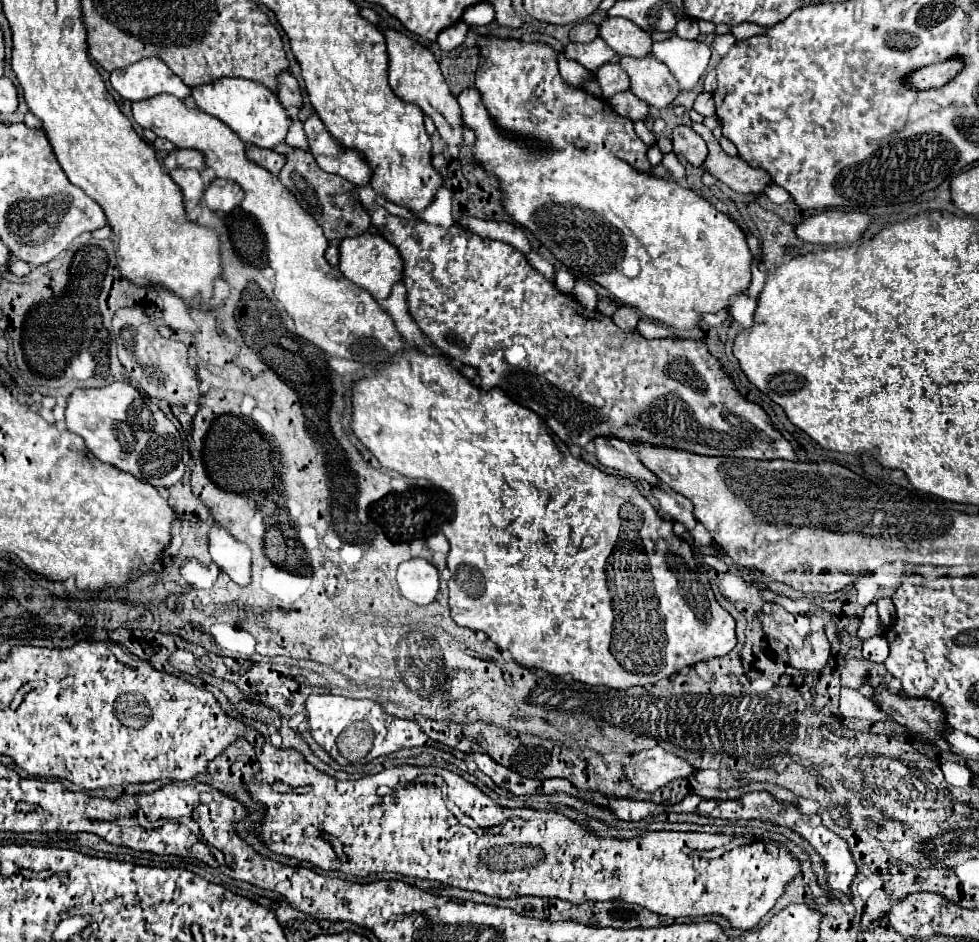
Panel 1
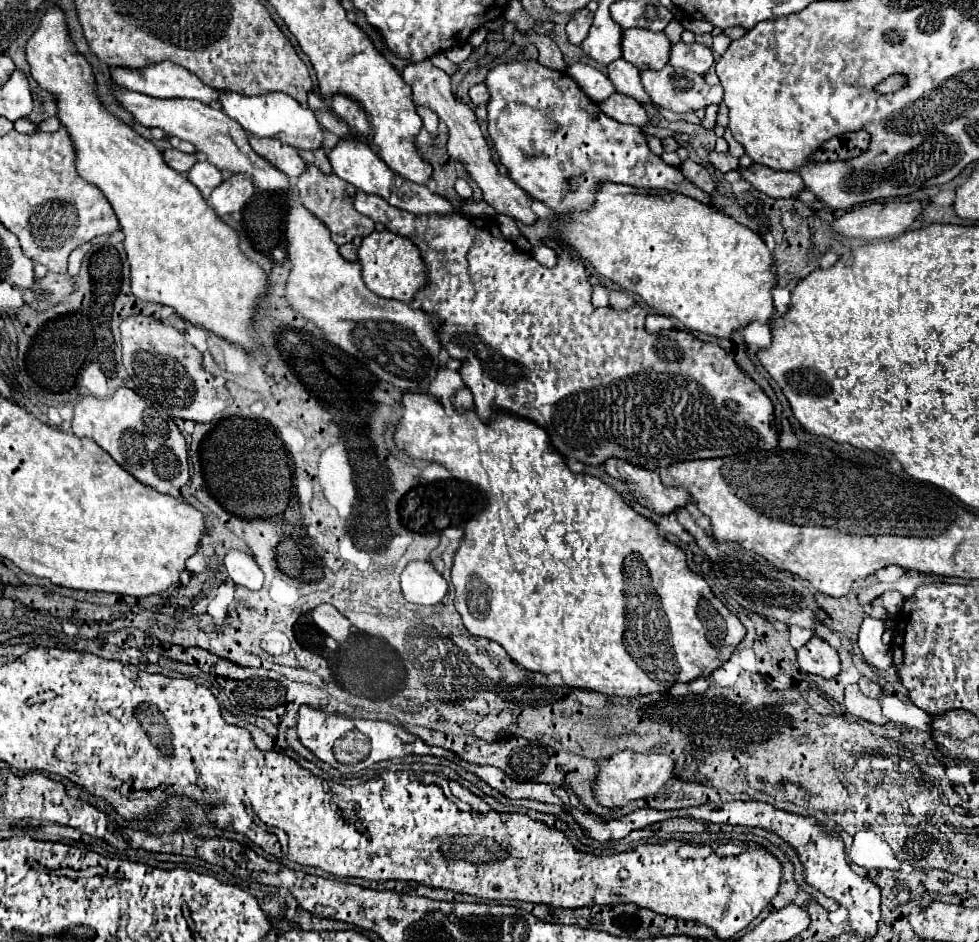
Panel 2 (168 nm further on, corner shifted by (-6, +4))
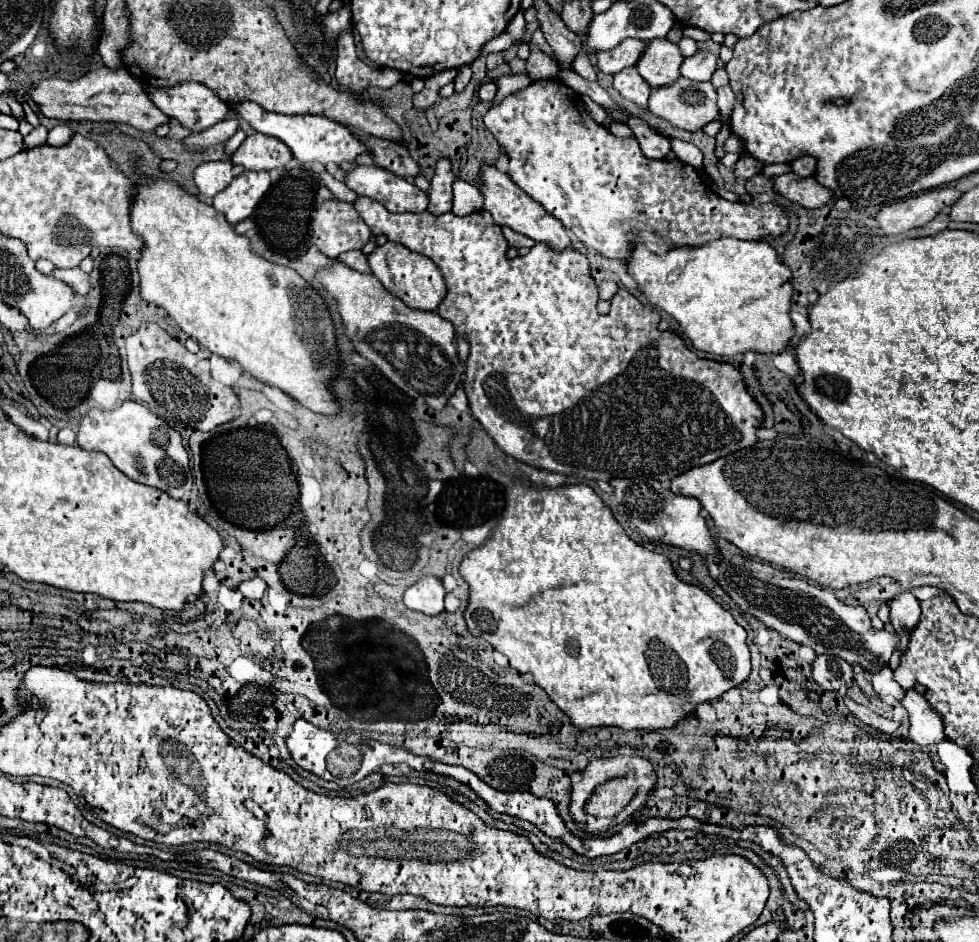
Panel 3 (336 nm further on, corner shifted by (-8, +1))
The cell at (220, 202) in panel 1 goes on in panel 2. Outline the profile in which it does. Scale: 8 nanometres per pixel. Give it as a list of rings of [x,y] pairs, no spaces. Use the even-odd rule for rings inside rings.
[[[234,174],[224,180],[218,188],[214,188],[210,196],[210,204],[218,216],[226,216],[244,208],[248,198],[254,194],[254,182],[248,174]]]

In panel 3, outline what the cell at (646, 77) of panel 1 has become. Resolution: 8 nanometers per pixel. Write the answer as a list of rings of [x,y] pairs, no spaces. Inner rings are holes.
[[[678,77],[672,85],[664,87],[654,87],[650,93],[648,109],[670,121],[672,125],[686,129],[686,131],[698,131],[702,129],[708,121],[718,119],[718,107],[716,107],[716,89],[712,83],[700,83],[700,81],[690,81],[686,77]]]

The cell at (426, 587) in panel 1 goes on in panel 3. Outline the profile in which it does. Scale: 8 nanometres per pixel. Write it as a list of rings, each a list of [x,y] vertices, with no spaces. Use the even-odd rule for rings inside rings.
[[[424,575],[406,589],[404,605],[426,615],[438,615],[444,611],[444,595],[446,589],[442,581],[432,575]]]

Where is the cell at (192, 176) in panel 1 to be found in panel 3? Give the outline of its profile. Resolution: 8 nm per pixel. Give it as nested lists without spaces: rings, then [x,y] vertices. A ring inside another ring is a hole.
[[[230,159],[222,161],[208,161],[194,169],[194,181],[198,185],[198,191],[206,197],[214,197],[222,189],[226,189],[232,183],[232,163]]]

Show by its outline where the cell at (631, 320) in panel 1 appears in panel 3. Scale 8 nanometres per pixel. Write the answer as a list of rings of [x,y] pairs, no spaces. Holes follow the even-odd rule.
[[[602,281],[600,285],[598,285],[598,291],[600,291],[600,299],[612,299],[616,293],[618,293],[618,285],[614,283],[614,281]]]

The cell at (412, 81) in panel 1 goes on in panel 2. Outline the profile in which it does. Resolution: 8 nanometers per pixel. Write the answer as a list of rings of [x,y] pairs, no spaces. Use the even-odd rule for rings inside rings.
[[[424,60],[424,62],[418,62],[418,64],[408,64],[402,72],[402,78],[406,84],[412,86],[412,98],[414,98],[414,104],[420,104],[420,106],[428,106],[432,108],[448,126],[448,154],[462,162],[464,168],[468,170],[468,174],[472,176],[472,180],[478,184],[478,188],[482,190],[482,198],[486,204],[490,204],[496,214],[504,214],[504,216],[510,216],[514,220],[520,220],[522,224],[526,226],[532,226],[536,224],[536,214],[530,210],[532,206],[532,200],[528,198],[528,194],[518,186],[514,184],[508,176],[500,174],[496,164],[492,162],[492,154],[490,154],[490,148],[482,136],[482,130],[478,126],[478,120],[476,120],[476,114],[470,106],[462,104],[460,100],[456,100],[452,96],[452,82],[450,82],[450,76],[446,72],[442,72],[440,68],[432,66],[430,60]]]

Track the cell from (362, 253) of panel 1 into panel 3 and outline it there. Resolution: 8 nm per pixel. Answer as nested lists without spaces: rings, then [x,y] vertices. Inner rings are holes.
[[[388,241],[384,245],[378,245],[368,255],[368,265],[372,269],[372,275],[384,285],[384,289],[398,299],[402,299],[406,305],[414,309],[432,311],[438,307],[438,301],[442,301],[442,295],[446,295],[446,285],[440,275],[440,269],[424,255],[412,253],[410,249],[402,247],[400,243]]]

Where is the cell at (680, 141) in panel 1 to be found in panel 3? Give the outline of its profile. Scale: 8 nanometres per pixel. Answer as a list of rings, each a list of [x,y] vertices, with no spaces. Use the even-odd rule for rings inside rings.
[[[742,153],[740,159],[738,159],[738,163],[734,165],[734,175],[736,175],[736,177],[742,177],[742,179],[750,179],[750,177],[754,177],[756,173],[760,173],[762,167],[764,167],[764,165],[762,165],[760,161],[756,161],[754,157],[750,157],[748,153]]]

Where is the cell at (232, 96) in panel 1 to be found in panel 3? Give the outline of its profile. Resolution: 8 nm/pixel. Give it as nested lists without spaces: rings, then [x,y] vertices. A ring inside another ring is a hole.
[[[244,101],[240,105],[232,107],[246,123],[250,123],[250,127],[262,135],[272,135],[278,137],[282,143],[286,143],[292,151],[292,155],[302,161],[302,163],[312,163],[318,161],[322,165],[328,163],[344,163],[350,161],[354,163],[356,155],[366,153],[366,147],[350,133],[350,129],[346,125],[340,125],[328,117],[322,115],[284,115],[284,113],[270,113],[266,109],[262,109],[258,103],[252,101]]]

